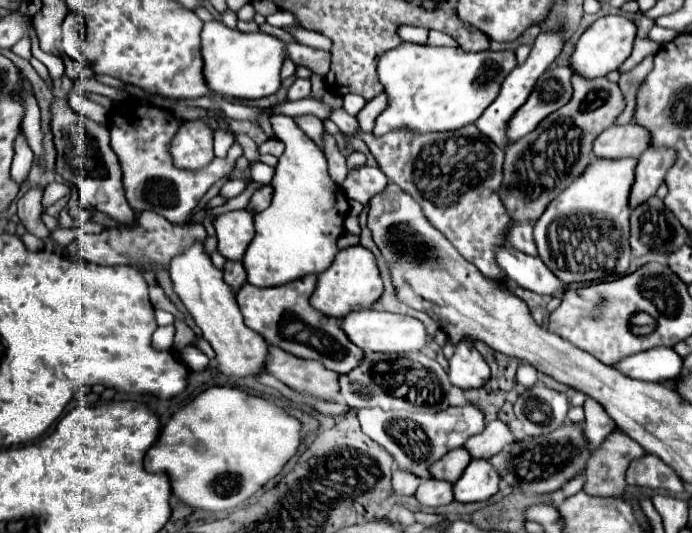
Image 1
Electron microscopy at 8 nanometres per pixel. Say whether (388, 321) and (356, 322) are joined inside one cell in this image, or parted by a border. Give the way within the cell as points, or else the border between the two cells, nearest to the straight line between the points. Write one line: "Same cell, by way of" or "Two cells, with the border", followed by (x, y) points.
Same cell, by way of (372, 324)

